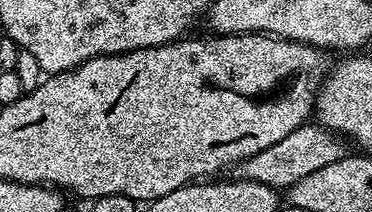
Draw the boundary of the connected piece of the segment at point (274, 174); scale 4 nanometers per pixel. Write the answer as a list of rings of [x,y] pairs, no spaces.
[[[308,122],[293,130],[293,134],[285,134],[281,142],[273,142],[261,154],[253,154],[235,165],[233,172],[240,180],[256,180],[276,190],[286,190],[293,182],[301,182],[301,178],[314,174],[316,170],[337,162],[345,154],[344,141],[328,128],[315,122]]]

